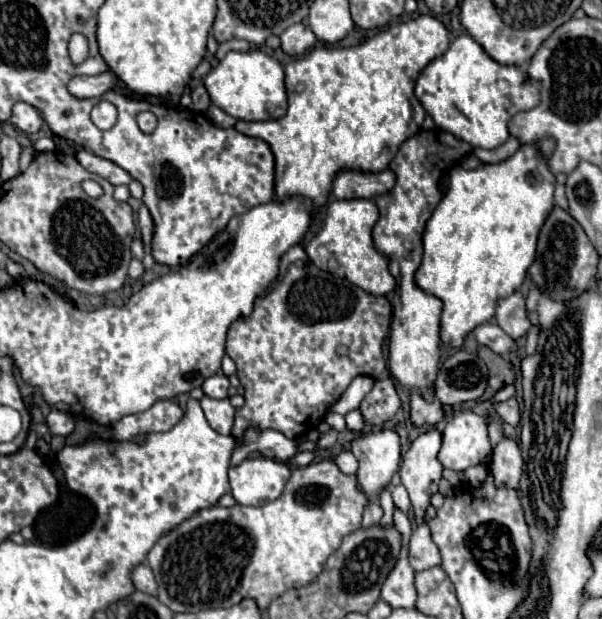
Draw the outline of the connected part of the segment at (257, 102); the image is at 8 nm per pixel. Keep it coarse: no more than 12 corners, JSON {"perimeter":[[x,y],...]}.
{"perimeter":[[263,50],[227,52],[205,78],[237,120],[287,112],[285,74]]}

